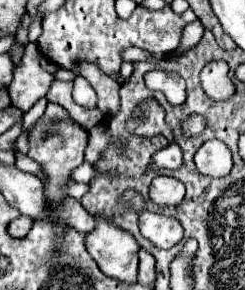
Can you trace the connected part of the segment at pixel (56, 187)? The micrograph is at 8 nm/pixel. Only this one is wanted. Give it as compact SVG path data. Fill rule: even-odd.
M38 121L36 129L30 133L28 157L38 161L40 167L50 175L50 181L46 183L46 195L52 203L58 201L60 197L64 197L62 187L70 181L70 171L74 167L82 165L86 141L88 141L88 133L72 121L64 121L64 123L42 123L42 121Z

